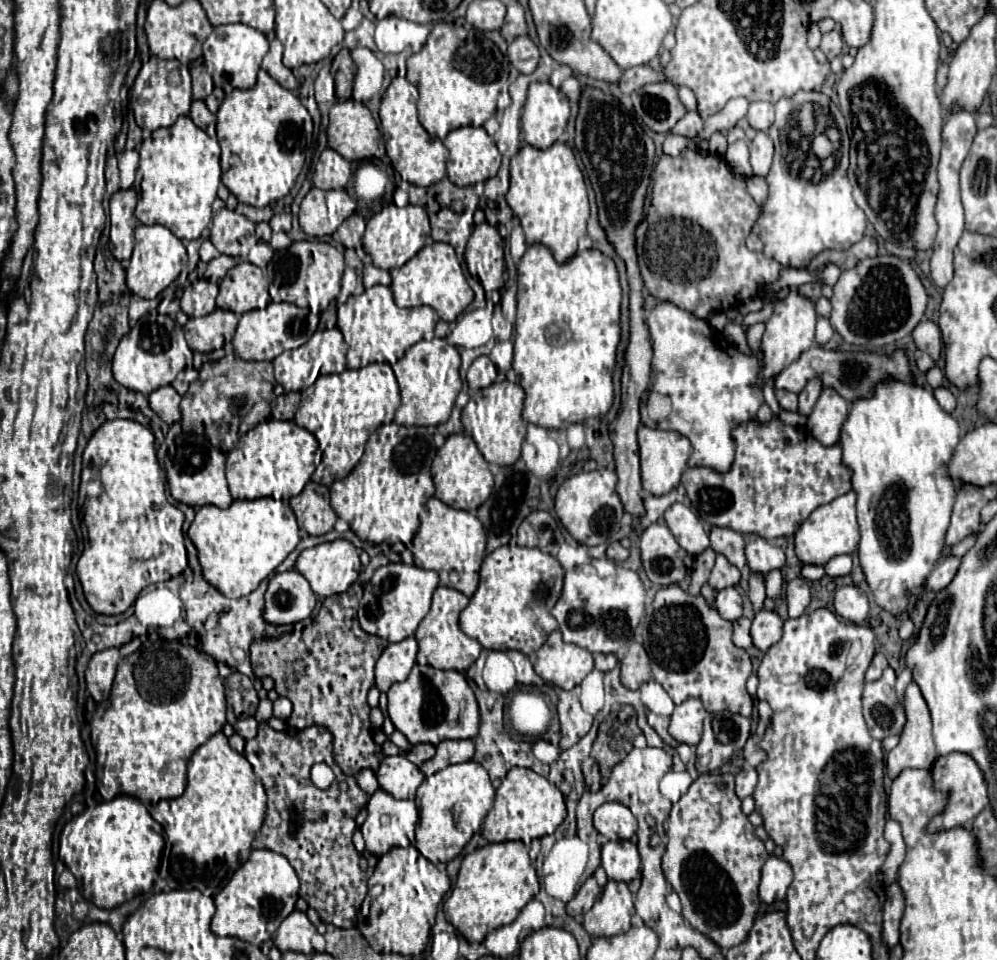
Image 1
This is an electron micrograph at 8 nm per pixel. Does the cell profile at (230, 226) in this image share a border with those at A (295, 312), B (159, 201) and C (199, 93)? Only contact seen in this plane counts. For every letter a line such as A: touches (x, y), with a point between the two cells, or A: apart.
A: apart
B: touches (210, 222)
C: apart

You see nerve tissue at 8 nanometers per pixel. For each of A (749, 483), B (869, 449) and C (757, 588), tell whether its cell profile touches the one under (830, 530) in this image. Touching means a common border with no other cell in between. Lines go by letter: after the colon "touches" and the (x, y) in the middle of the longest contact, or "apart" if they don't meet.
A: touches (817, 507)
B: touches (856, 519)
C: apart

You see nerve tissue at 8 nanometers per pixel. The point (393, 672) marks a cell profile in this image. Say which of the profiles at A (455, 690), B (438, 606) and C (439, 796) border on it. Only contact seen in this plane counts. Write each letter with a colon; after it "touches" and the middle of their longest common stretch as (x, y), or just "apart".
A: touches (401, 681)
B: touches (417, 648)
C: apart

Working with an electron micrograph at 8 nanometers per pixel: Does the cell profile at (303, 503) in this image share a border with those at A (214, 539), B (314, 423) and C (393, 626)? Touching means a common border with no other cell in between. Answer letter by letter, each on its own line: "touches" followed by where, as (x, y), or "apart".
A: touches (294, 514)
B: touches (319, 483)
C: apart

